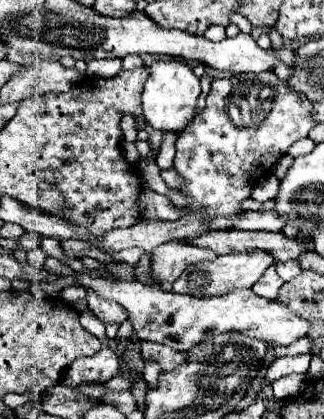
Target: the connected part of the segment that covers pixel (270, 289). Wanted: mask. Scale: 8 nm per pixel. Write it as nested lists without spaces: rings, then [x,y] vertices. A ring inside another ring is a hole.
[[[271,265],[271,267],[263,273],[263,277],[253,285],[253,291],[255,291],[257,295],[265,297],[265,299],[277,299],[281,285],[283,285],[283,281],[281,281],[281,277],[275,273],[275,267]]]

